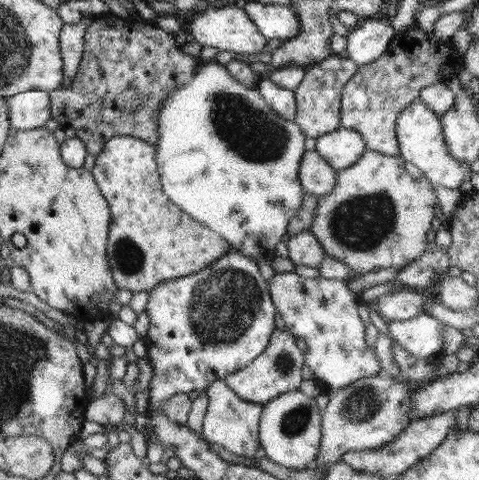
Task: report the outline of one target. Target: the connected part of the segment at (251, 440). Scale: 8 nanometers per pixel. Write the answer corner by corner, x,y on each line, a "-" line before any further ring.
216,379
206,389
209,402
202,424
202,436
208,443
218,444
236,456
254,458
256,450
260,450
261,447
258,428
260,428
264,405
242,400
227,386
225,381
225,379

